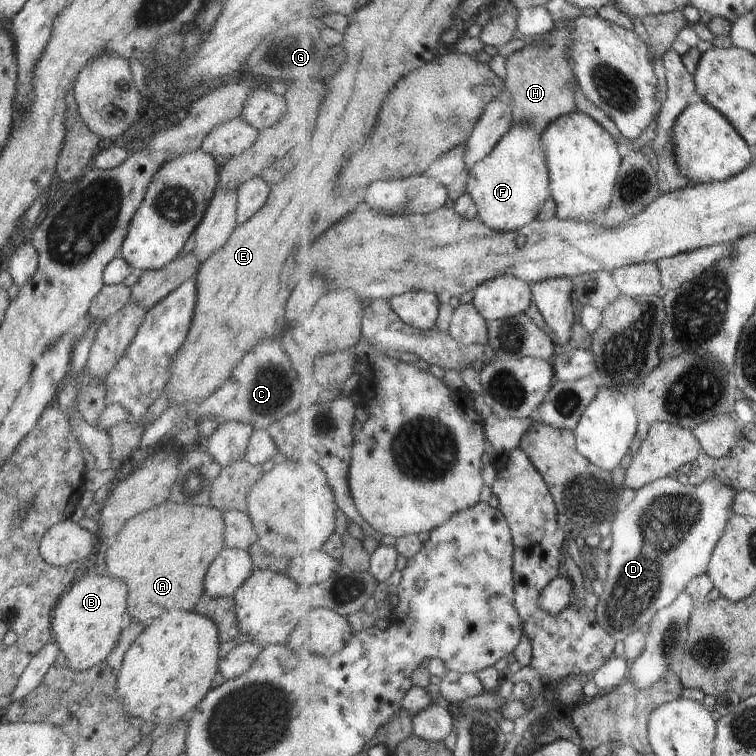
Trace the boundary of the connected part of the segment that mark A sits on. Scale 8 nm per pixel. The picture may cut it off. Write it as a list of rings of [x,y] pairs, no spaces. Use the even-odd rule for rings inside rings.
[[[166,502],[132,516],[116,536],[116,544],[108,548],[105,556],[109,576],[122,580],[128,588],[127,618],[148,625],[149,622],[171,610],[193,611],[204,596],[204,576],[208,567],[225,547],[225,524],[221,511],[204,505]]]

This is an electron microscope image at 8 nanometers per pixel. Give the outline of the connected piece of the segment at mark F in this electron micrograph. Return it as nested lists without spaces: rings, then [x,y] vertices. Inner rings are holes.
[[[532,122],[516,125],[490,156],[471,167],[469,192],[477,201],[484,224],[499,231],[517,231],[542,216],[553,196],[542,135]]]

